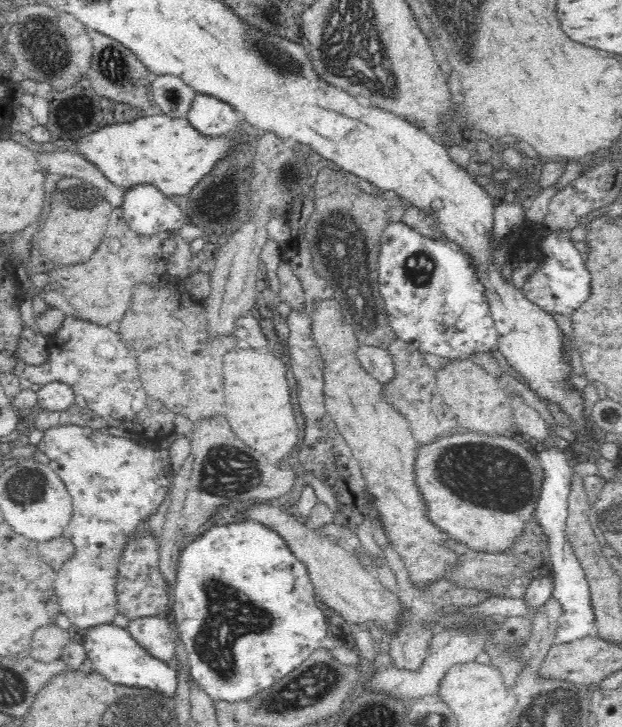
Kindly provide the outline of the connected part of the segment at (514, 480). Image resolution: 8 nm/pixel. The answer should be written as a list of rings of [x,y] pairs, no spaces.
[[[474,432],[446,435],[430,445],[419,446],[415,468],[418,484],[428,500],[428,517],[450,538],[484,552],[504,552],[512,548],[536,510],[544,481],[542,465],[531,448],[526,449],[521,442],[510,438]]]

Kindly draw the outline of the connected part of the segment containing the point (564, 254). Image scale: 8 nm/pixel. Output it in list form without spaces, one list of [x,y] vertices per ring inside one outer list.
[[[549,230],[544,236],[540,232],[538,240],[542,240],[541,252],[536,248],[536,254],[546,254],[546,256],[541,256],[541,261],[538,261],[540,265],[529,276],[522,291],[526,293],[526,297],[538,303],[544,311],[570,316],[570,310],[573,311],[579,305],[578,302],[585,301],[591,287],[590,273],[583,264],[584,255],[576,250],[575,241],[570,238],[570,232],[552,233]]]

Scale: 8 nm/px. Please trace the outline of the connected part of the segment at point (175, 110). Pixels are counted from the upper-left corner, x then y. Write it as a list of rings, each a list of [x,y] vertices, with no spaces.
[[[156,76],[154,78],[154,84],[152,88],[153,102],[156,102],[164,115],[168,115],[172,118],[187,118],[188,112],[192,106],[192,102],[196,98],[197,93],[188,85],[185,84],[179,76]]]

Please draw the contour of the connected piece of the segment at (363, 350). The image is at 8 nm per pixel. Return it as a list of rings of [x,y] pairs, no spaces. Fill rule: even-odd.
[[[359,343],[355,354],[363,369],[374,376],[377,383],[389,381],[393,375],[393,360],[388,348]]]

